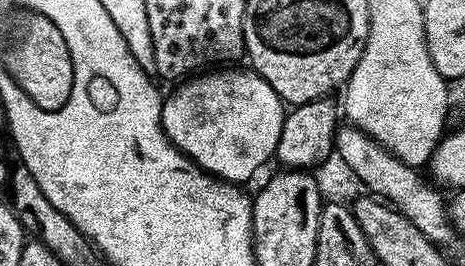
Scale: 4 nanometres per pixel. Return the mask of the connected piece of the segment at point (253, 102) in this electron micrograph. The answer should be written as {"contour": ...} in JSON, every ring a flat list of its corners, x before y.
{"contour":[[204,67,183,79,177,80,169,93,165,92,160,99,160,122,169,142,181,148,215,173,233,179,244,179,244,176,267,155,277,148,276,136,282,116,282,106,262,83,246,67]]}

